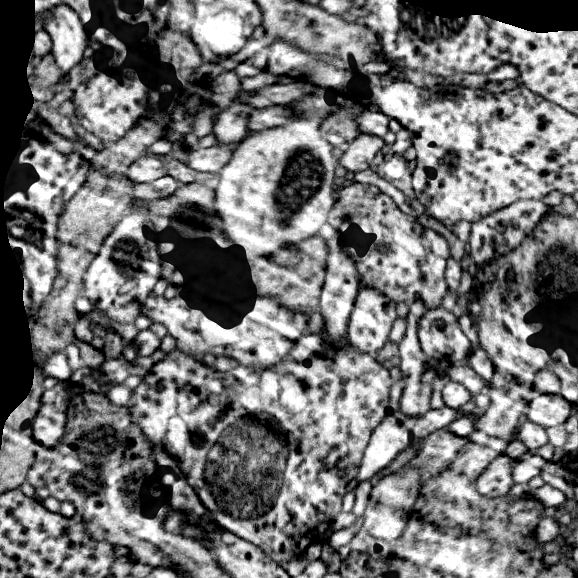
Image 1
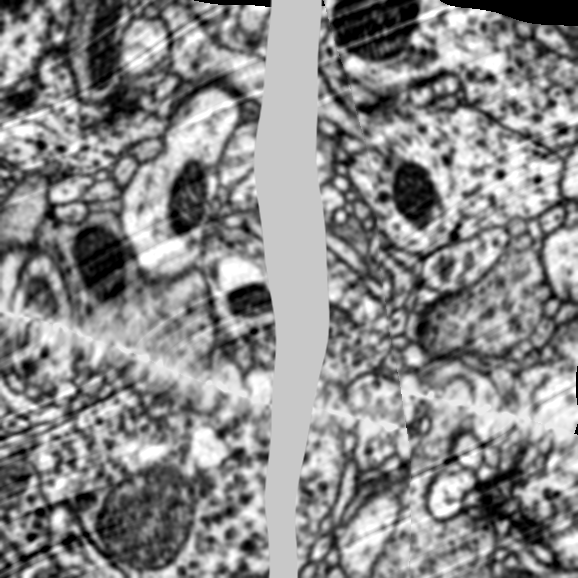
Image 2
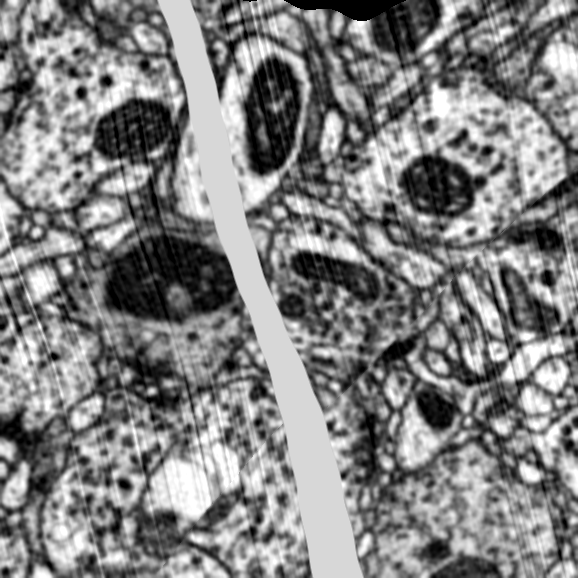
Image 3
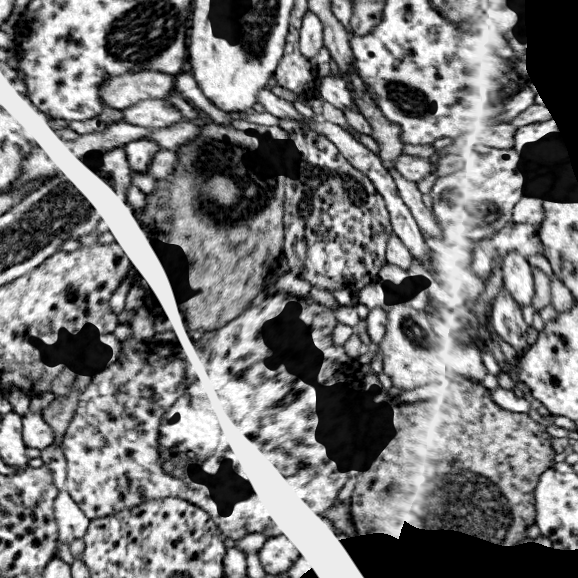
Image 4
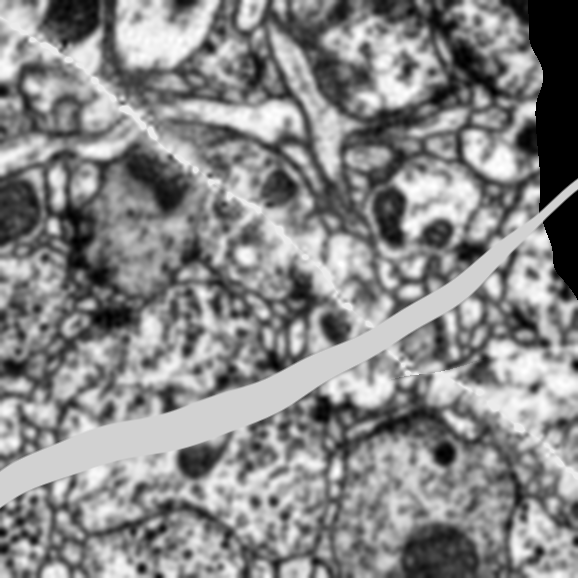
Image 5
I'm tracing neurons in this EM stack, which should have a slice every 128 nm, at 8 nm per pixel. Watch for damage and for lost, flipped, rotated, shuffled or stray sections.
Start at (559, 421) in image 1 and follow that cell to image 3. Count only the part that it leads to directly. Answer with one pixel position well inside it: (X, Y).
(551, 376)

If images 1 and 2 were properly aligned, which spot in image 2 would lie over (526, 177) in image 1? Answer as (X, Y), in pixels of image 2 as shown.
(484, 203)

